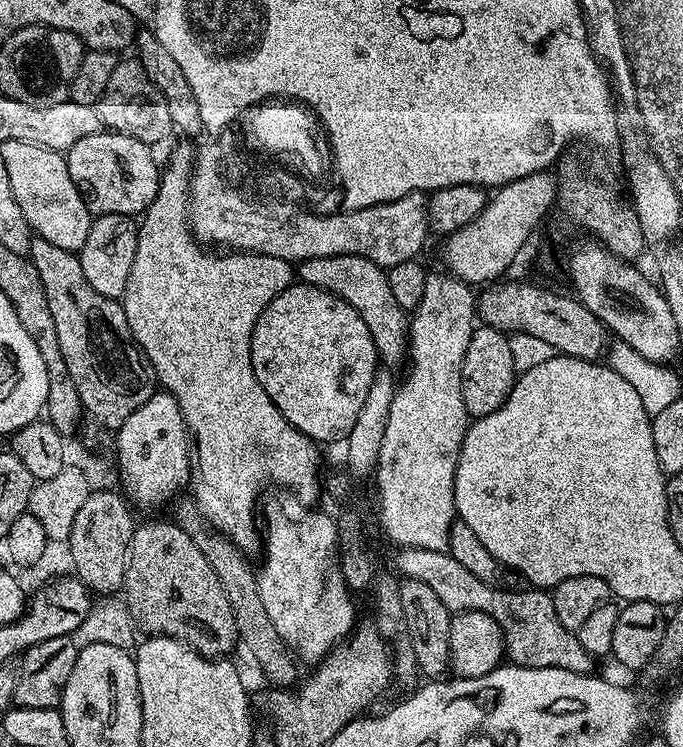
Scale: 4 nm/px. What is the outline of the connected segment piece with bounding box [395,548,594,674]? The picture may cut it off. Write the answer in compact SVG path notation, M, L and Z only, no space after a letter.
M400 548L397 553L395 571L405 580L417 580L430 586L430 590L442 598L442 606L446 606L449 612L490 614L504 635L507 659L519 668L557 668L585 674L593 671L593 656L582 650L573 629L558 622L558 614L554 614L554 602L547 591L524 592L525 590L486 586L479 578L474 578L474 574L470 574L470 570L460 565L449 552Z

